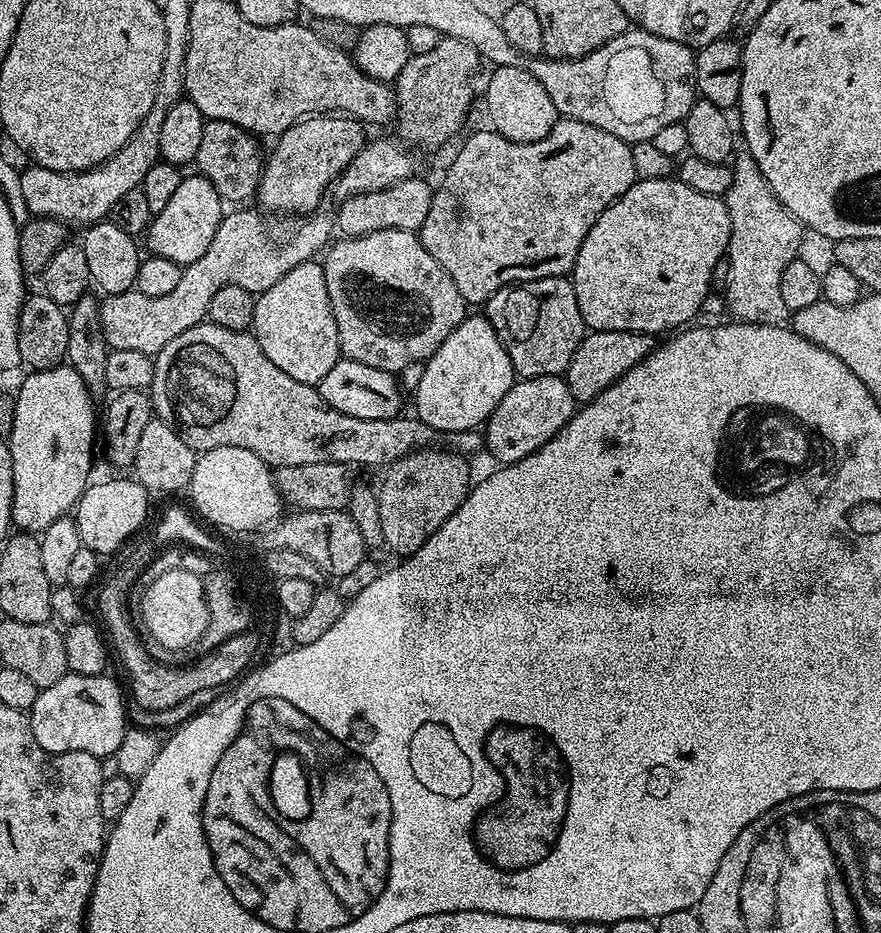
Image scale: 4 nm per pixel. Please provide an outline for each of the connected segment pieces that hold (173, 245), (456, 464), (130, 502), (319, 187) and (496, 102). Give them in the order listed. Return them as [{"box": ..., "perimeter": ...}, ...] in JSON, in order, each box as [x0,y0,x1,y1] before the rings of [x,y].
[{"box":[146,174,226,266],"perimeter":[[[199,174],[191,175],[181,179],[170,202],[153,215],[146,233],[147,251],[151,255],[170,258],[170,262],[178,262],[182,266],[198,262],[198,258],[206,254],[206,246],[210,246],[210,241],[214,239],[214,230],[218,230],[221,218],[226,215],[225,201],[220,199],[212,183]]]},{"box":[378,448,474,558],"perimeter":[[[422,448],[418,452],[412,452],[409,456],[403,456],[400,460],[387,465],[384,481],[378,487],[378,514],[382,514],[382,534],[384,544],[392,547],[397,552],[397,557],[406,558],[411,552],[416,552],[462,506],[462,502],[468,497],[468,489],[474,483],[474,475],[468,469],[469,461],[459,456],[457,452],[446,452],[443,448]]]},{"box":[74,478,149,558],"perimeter":[[[134,478],[104,480],[101,484],[89,483],[88,489],[80,495],[80,501],[74,509],[81,545],[94,550],[101,558],[108,558],[117,553],[136,532],[149,523],[148,499],[148,489]]]},{"box":[255,114,366,214],"perimeter":[[[321,114],[300,120],[290,130],[275,137],[272,153],[262,164],[260,186],[255,199],[269,214],[312,214],[324,200],[324,195],[340,179],[346,166],[354,162],[366,143],[365,125],[353,116]]]},{"box":[484,66,558,142],"perimeter":[[[518,66],[493,67],[491,71],[484,100],[488,103],[488,116],[492,119],[494,131],[502,134],[502,138],[510,138],[510,142],[538,142],[546,138],[546,134],[550,134],[556,125],[558,113],[542,82]]]}]

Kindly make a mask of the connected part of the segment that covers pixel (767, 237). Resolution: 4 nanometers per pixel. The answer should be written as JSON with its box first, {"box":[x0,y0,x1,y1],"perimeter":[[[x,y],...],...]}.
{"box":[722,154,802,325],"perimeter":[[[747,154],[738,156],[730,164],[730,190],[722,197],[730,214],[730,242],[726,253],[728,308],[737,321],[746,324],[783,325],[790,313],[786,302],[782,302],[782,270],[801,255],[802,225],[782,206],[774,190],[770,190],[762,170],[758,170],[758,162]]]}

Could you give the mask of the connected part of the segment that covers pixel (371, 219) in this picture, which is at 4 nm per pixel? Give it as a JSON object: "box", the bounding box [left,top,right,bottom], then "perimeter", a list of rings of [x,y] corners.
{"box":[334,175,434,237],"perimeter":[[[419,175],[398,182],[386,190],[363,192],[357,196],[343,197],[339,202],[340,209],[334,215],[334,224],[341,237],[365,236],[378,230],[406,230],[419,233],[426,214],[430,214],[430,202],[434,191],[433,185],[420,180]]]}

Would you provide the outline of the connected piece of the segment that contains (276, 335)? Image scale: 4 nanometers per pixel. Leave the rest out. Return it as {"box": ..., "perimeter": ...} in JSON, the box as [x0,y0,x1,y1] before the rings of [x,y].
{"box":[250,258,342,386],"perimeter":[[[316,258],[302,262],[294,266],[294,270],[282,274],[282,278],[278,278],[278,282],[270,286],[270,290],[259,293],[256,296],[250,331],[255,336],[258,346],[262,346],[262,354],[266,354],[266,358],[270,358],[270,362],[274,362],[278,370],[290,374],[294,382],[319,386],[322,378],[326,378],[326,374],[330,374],[330,370],[334,370],[336,363],[342,359],[338,342],[338,322],[334,322],[330,294],[326,294],[323,263]]]}

